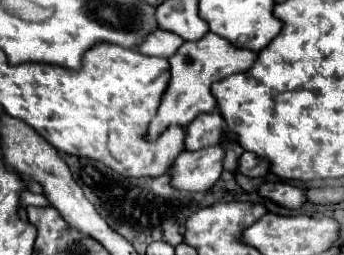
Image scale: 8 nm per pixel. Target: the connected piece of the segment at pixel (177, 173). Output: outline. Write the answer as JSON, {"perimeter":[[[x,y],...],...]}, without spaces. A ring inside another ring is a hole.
{"perimeter":[[[219,145],[201,151],[183,151],[171,167],[171,185],[181,191],[207,191],[221,177],[223,149]]]}

